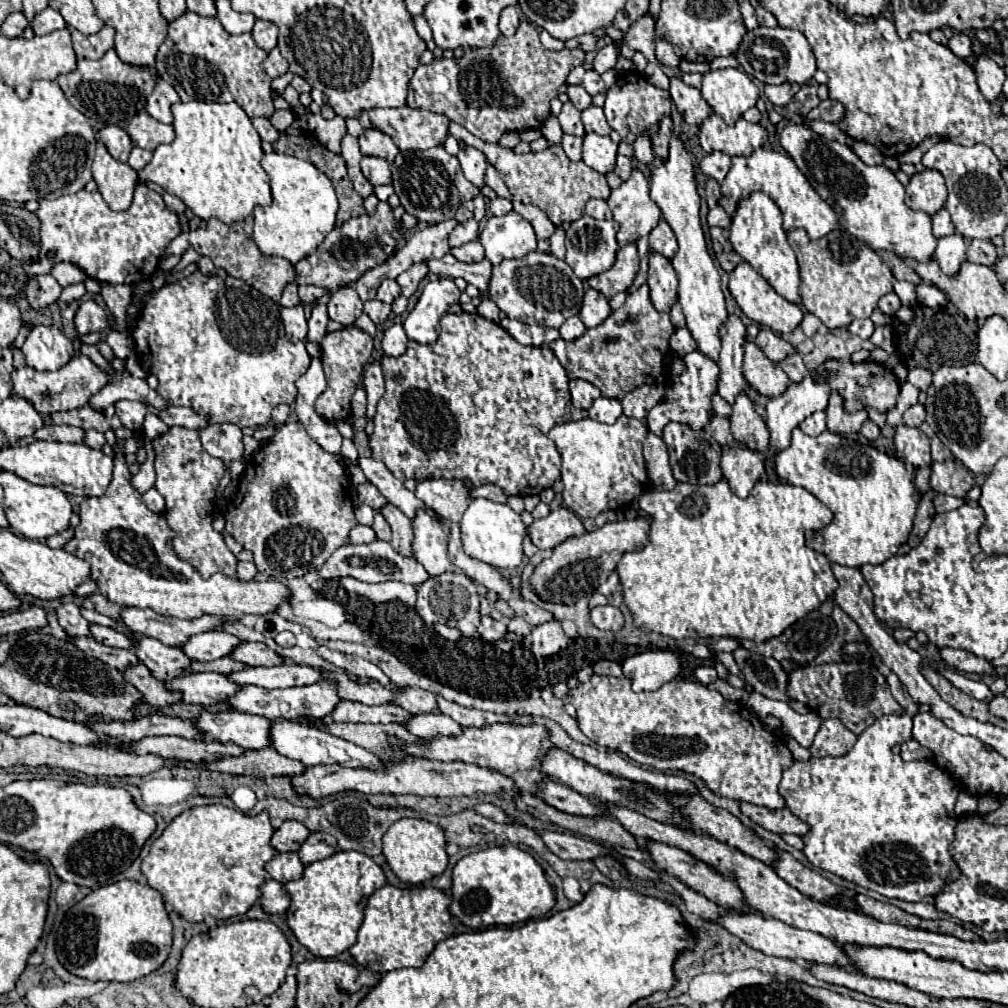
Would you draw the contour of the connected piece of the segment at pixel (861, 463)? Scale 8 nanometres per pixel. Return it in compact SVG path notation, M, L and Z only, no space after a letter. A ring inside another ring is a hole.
M796 428L792 434L792 444L784 452L778 452L774 462L776 462L774 470L782 480L806 488L810 494L814 494L822 504L826 504L834 512L834 520L828 528L822 528L818 534L806 532L808 546L826 554L830 562L852 566L852 568L862 568L864 564L882 564L888 558L896 556L898 548L908 542L914 516L918 510L920 494L914 484L914 476L906 470L902 460L892 458L870 444L860 444L840 434L832 434L828 430L812 438L806 436L800 428Z

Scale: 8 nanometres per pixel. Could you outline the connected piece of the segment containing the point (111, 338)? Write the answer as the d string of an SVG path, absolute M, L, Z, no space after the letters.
M108 332L106 342L110 344L110 348L114 350L116 358L128 358L130 352L134 352L134 344L132 344L132 336L130 332Z

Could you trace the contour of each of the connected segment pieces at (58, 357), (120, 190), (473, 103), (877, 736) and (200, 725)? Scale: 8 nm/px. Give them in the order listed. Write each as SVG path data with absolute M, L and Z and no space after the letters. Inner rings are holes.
M34 326L22 346L22 352L30 368L48 372L60 370L74 358L72 340L56 326Z
M100 140L92 164L92 174L98 184L98 192L112 210L126 210L132 204L134 186L138 182L136 170L112 158Z
M522 20L516 34L506 38L498 36L494 46L468 50L460 60L456 58L440 58L430 64L422 64L412 80L408 92L408 106L418 110L428 110L436 114L448 116L452 122L462 124L468 132L482 138L484 142L498 142L506 132L522 132L522 130L540 130L550 116L550 100L558 96L558 88L566 84L566 78L574 66L584 64L586 52L582 48L574 50L548 50L540 42L540 34L536 26Z
M908 714L882 716L858 736L852 752L846 756L796 760L784 770L778 790L790 812L810 826L810 832L802 836L802 852L812 866L886 898L920 902L922 898L934 896L946 882L958 876L956 864L948 852L954 826L958 824L958 816L954 814L958 788L936 764L904 762L900 754L892 752L892 735L912 735L912 727Z
M202 712L192 720L206 740L236 744L240 748L264 748L270 744L270 720L242 712Z

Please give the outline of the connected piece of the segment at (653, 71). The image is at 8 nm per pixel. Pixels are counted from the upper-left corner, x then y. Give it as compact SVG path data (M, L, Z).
M649 62L643 71L643 75L654 86L661 88L663 90L669 90L669 77L663 72L663 70L657 64Z

